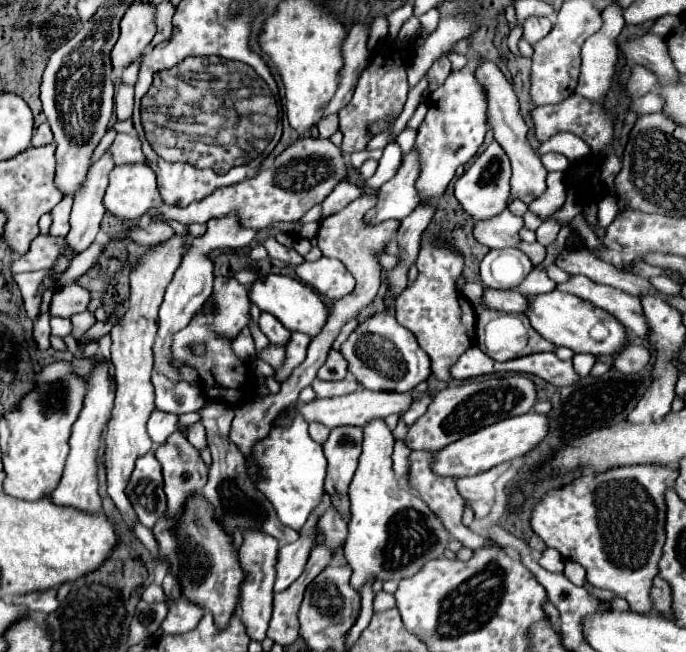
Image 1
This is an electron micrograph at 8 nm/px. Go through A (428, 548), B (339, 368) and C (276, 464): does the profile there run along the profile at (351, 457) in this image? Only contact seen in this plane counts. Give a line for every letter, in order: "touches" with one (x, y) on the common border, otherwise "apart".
A: touches (354, 474)
B: apart
C: touches (326, 468)

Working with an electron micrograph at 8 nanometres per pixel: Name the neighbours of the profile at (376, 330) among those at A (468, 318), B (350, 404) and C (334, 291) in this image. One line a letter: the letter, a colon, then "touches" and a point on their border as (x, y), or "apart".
A: touches (414, 337)
B: touches (384, 390)
C: apart

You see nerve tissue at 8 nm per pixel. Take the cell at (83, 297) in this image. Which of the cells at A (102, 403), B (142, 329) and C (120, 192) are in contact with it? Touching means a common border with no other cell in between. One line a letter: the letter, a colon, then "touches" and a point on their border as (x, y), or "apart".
A: apart
B: apart
C: apart

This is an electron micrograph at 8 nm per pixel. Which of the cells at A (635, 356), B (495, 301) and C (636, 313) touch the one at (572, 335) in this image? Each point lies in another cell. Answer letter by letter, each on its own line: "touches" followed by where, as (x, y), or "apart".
A: touches (620, 348)
B: touches (526, 303)
C: touches (597, 306)

